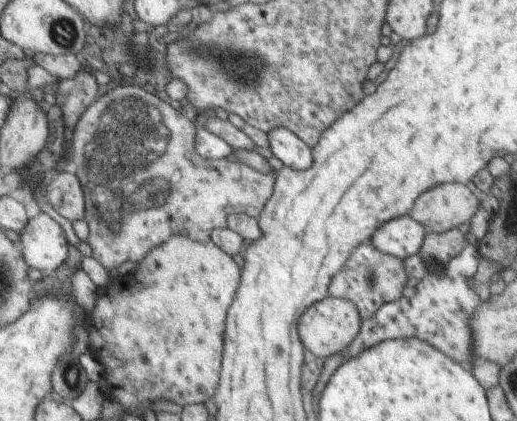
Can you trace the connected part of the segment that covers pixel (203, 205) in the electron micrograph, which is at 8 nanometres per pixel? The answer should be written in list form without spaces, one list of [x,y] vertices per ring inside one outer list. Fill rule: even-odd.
[[[127,86],[116,87],[113,91],[109,91],[99,96],[96,101],[85,110],[83,116],[79,118],[74,130],[74,139],[72,140],[72,160],[77,166],[76,173],[79,184],[82,184],[83,192],[86,193],[86,215],[84,220],[89,226],[88,243],[91,246],[92,257],[107,270],[110,275],[116,274],[117,268],[131,260],[140,264],[147,256],[147,252],[151,252],[153,248],[169,240],[171,236],[187,236],[194,241],[208,241],[209,232],[214,228],[225,228],[228,226],[228,217],[231,215],[247,214],[253,218],[258,218],[265,204],[273,194],[275,179],[277,172],[272,171],[269,174],[265,172],[257,172],[254,168],[247,166],[242,162],[233,162],[233,160],[205,160],[203,156],[197,154],[195,150],[196,129],[194,122],[180,114],[175,109],[162,100],[162,97],[155,96],[151,92],[146,92],[143,88]]]

